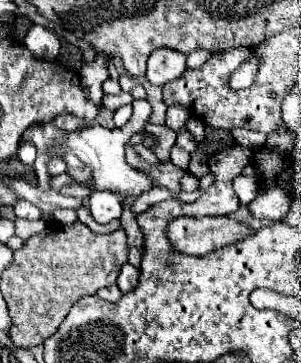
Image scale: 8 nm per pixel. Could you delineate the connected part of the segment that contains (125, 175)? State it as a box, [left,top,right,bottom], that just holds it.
[17,99,153,200]

